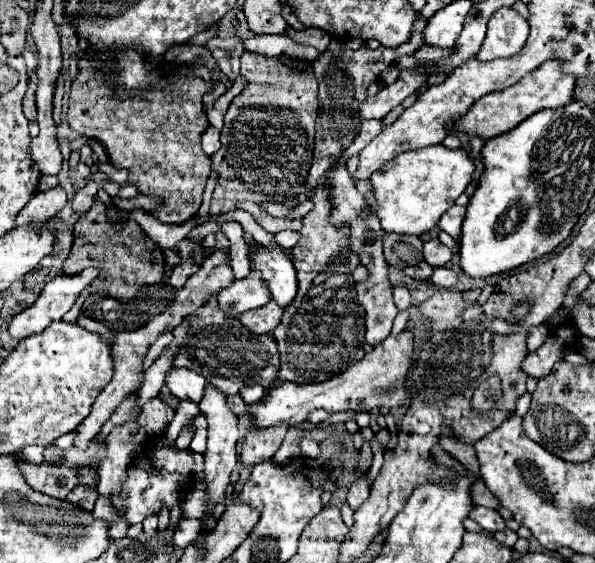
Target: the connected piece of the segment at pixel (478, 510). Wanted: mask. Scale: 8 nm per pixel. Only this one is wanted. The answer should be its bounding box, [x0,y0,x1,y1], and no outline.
[470,506,506,532]

